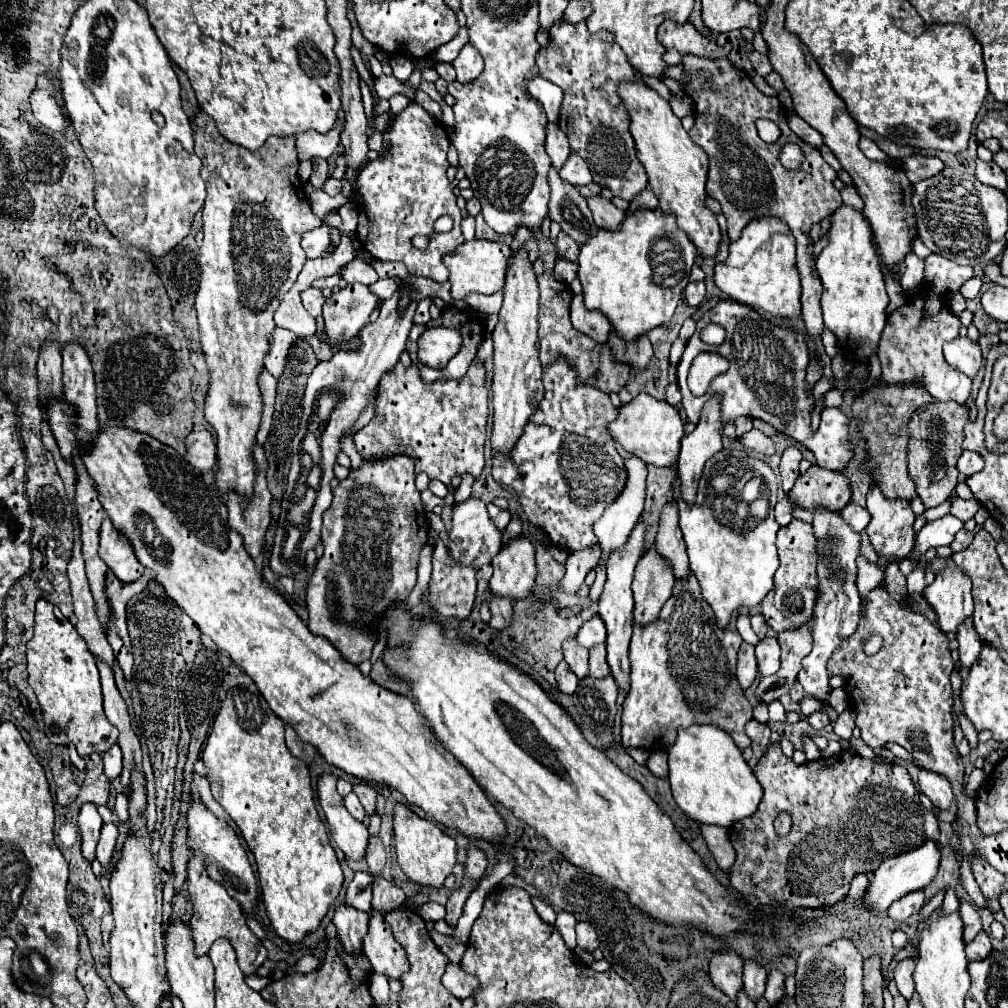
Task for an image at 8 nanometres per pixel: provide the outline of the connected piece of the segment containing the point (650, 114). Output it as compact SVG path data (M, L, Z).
M627 82L627 86L619 86L619 94L629 110L631 134L637 144L637 158L647 170L649 188L659 198L659 210L663 214L675 216L677 226L689 234L697 254L703 258L717 256L721 230L715 214L705 206L705 184L709 172L707 154L691 140L689 132L681 126L681 120L673 114L669 102L663 100L645 82Z

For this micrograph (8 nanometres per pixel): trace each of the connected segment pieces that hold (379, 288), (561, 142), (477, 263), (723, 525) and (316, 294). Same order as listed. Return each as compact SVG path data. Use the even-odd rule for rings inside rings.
M381 278L373 284L369 284L369 290L373 294L377 294L381 300L387 300L387 298L393 296L393 292L399 290L399 284L401 284L401 278L385 278L385 280Z
M557 124L547 126L547 154L549 154L551 164L557 172L563 168L563 164L567 162L567 158L571 154L567 136L563 134L563 130Z
M471 240L457 246L451 254L443 256L443 264L449 270L449 282L451 282L451 298L463 300L471 292L479 294L493 294L505 286L505 266L507 258L511 256L511 250L507 244L501 242L489 242L489 240Z
M705 472L697 488L695 506L689 508L681 500L677 500L677 506L679 506L679 526L683 530L683 538L687 544L691 572L697 576L703 598L715 612L717 626L725 628L731 616L741 606L753 608L761 604L761 600L771 592L773 574L779 566L775 546L775 534L779 530L779 524L775 522L773 510L769 508L767 518L759 522L755 528L747 530L747 522L739 518L735 512L731 510L727 510L727 514L715 512L713 506L715 500L717 492L709 484L709 474Z
M307 288L301 292L301 300L303 300L303 306L307 308L307 312L313 316L313 318L319 318L323 314L323 302L325 302L325 296L323 296L323 290L321 288Z

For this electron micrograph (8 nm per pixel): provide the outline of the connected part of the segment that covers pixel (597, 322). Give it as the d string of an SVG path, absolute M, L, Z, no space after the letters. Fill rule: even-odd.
M575 294L573 300L571 300L571 322L579 332L591 336L599 344L607 342L607 336L611 332L609 320L597 310L587 310L583 306L583 296L581 294Z

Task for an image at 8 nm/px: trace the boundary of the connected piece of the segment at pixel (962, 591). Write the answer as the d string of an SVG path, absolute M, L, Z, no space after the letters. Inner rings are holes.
M949 566L943 568L941 572L937 572L935 576L935 582L929 584L925 590L923 590L923 598L929 602L929 606L935 610L937 614L937 624L943 632L957 632L959 626L969 618L973 616L973 598L971 598L971 580L961 574L955 566Z

